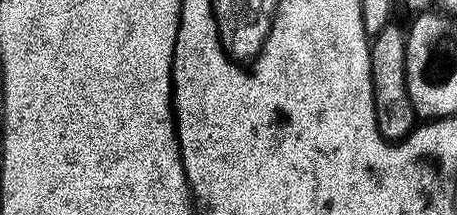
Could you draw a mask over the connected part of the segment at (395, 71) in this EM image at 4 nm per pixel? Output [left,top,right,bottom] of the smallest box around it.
[370,23,420,143]

